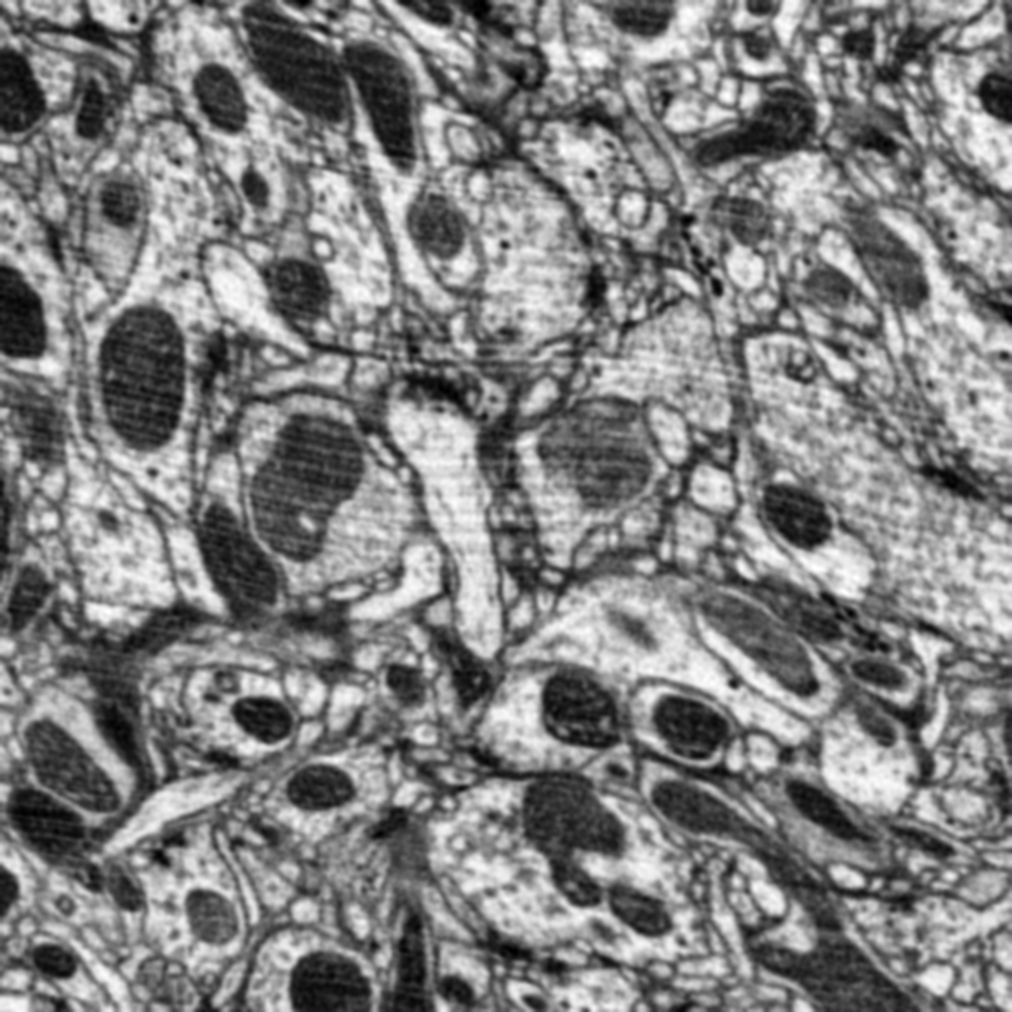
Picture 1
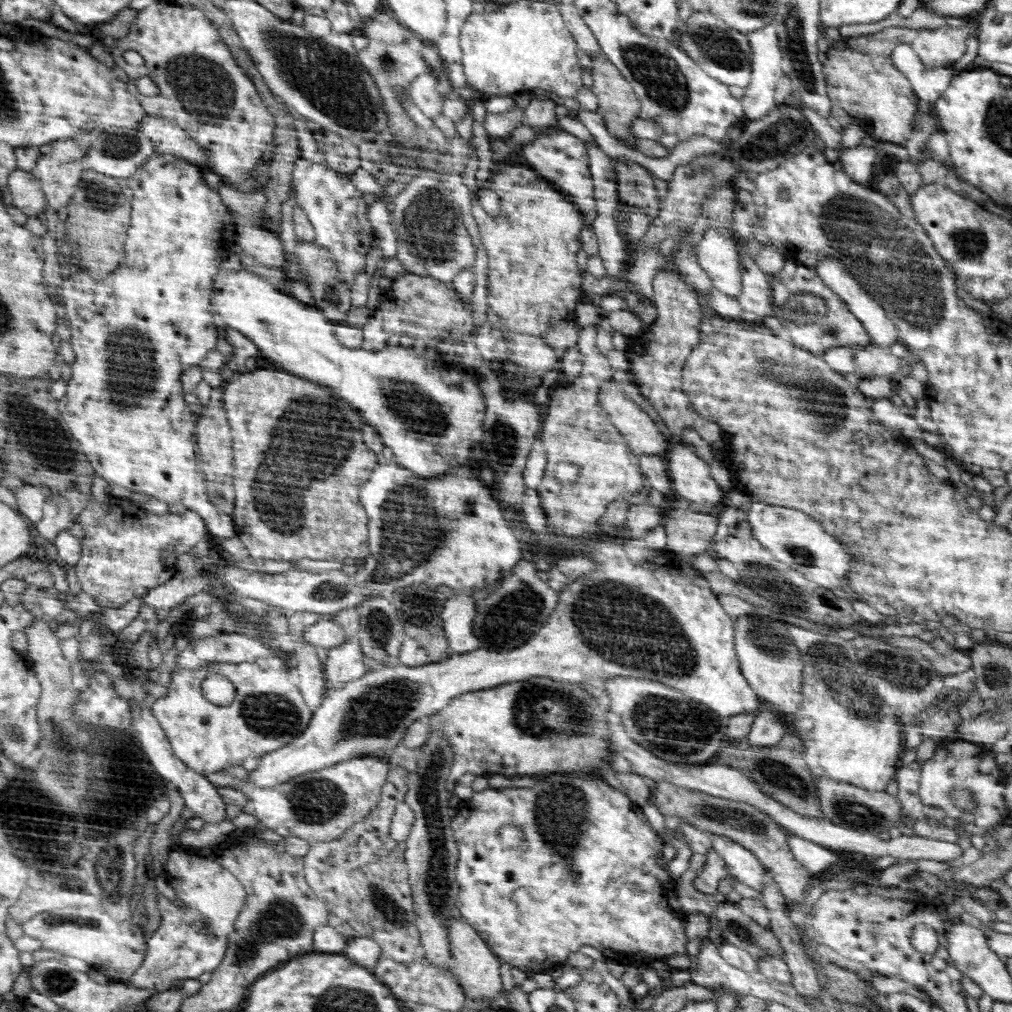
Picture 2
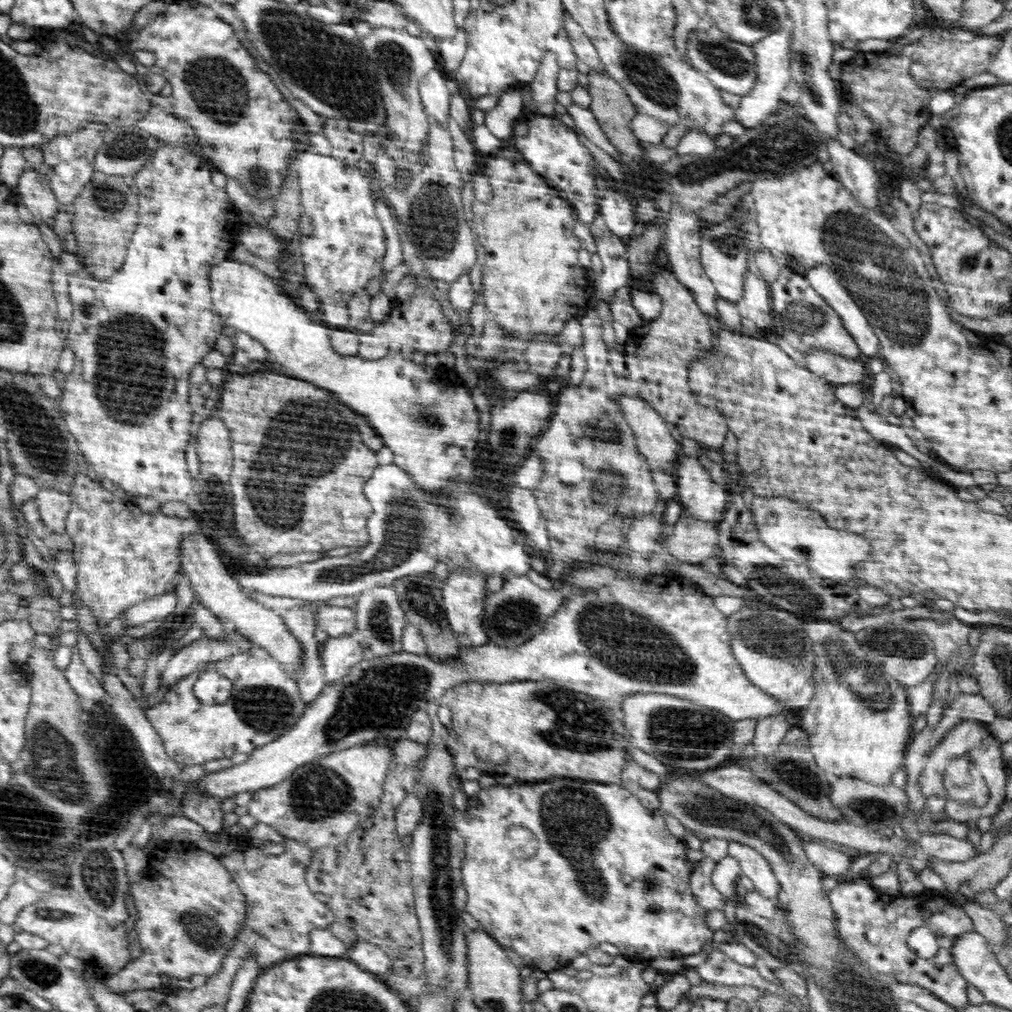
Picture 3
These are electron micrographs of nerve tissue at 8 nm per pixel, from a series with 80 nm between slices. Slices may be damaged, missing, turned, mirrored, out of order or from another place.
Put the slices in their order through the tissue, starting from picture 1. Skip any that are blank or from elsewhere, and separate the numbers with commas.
1, 3, 2

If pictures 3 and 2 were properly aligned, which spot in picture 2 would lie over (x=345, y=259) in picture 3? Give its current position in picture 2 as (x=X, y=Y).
(x=341, y=258)

